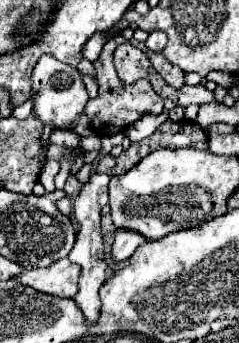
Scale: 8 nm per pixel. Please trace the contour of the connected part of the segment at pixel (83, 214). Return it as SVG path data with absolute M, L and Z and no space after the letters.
M92 174L90 182L84 184L80 194L74 198L74 218L78 220L80 230L78 230L76 244L74 244L74 248L72 248L68 258L82 266L80 290L78 290L76 298L74 298L74 302L84 312L88 324L94 324L100 318L100 296L98 296L98 290L104 284L104 266L106 266L106 262L104 262L104 244L102 244L102 236L100 236L100 210L108 202L108 182L110 182L108 174Z

